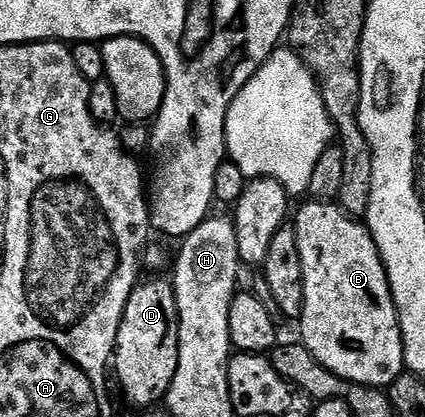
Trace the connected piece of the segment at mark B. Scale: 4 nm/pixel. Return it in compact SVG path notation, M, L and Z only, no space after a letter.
M308 202L295 211L299 257L303 261L305 278L305 304L299 320L303 345L324 367L331 369L331 373L347 381L361 383L364 387L392 388L406 370L405 342L401 336L401 316L397 314L385 263L373 235L360 218L348 215L336 202Z

